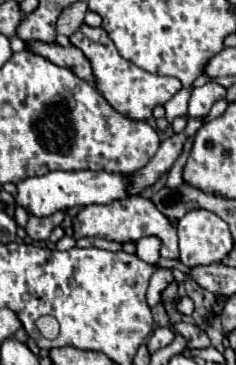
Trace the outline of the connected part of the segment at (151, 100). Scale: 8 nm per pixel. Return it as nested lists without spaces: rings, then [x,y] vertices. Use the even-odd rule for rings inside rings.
[[[82,25],[72,37],[70,37],[72,45],[82,49],[82,53],[88,57],[88,61],[92,63],[92,71],[96,77],[96,89],[98,93],[124,117],[130,117],[134,121],[144,121],[152,117],[152,109],[156,105],[164,105],[166,101],[170,101],[174,97],[174,93],[178,93],[182,89],[182,83],[174,77],[162,77],[162,75],[152,75],[140,67],[136,67],[134,63],[122,59],[122,55],[118,53],[118,49],[114,47],[112,39],[106,35],[106,31],[102,31],[102,27],[88,27]]]

